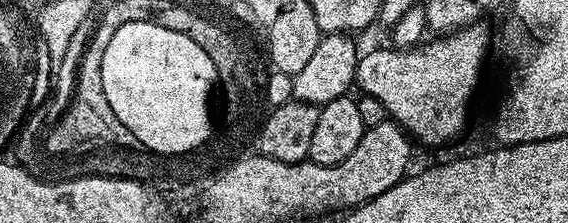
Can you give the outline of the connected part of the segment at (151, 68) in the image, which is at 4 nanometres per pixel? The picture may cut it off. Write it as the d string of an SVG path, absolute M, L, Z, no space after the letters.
M156 20L122 24L102 58L106 96L114 100L116 111L122 112L133 128L161 150L185 149L203 139L204 111L210 106L216 81L212 57L190 36L171 31Z

